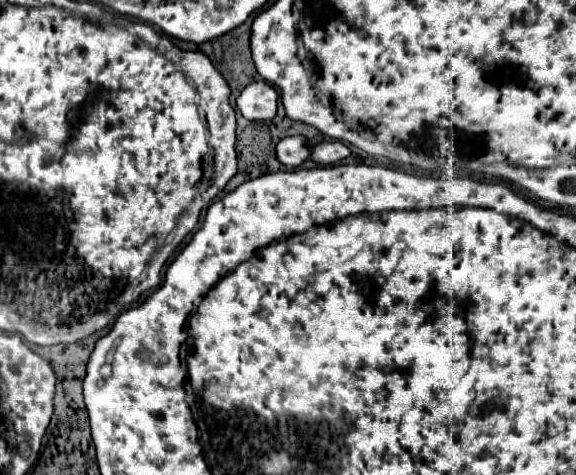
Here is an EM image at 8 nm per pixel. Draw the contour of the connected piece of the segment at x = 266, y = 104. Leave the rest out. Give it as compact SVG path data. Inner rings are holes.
M262 80L248 84L236 100L236 106L240 108L246 120L262 120L262 122L272 120L276 116L276 104L278 104L276 90Z

